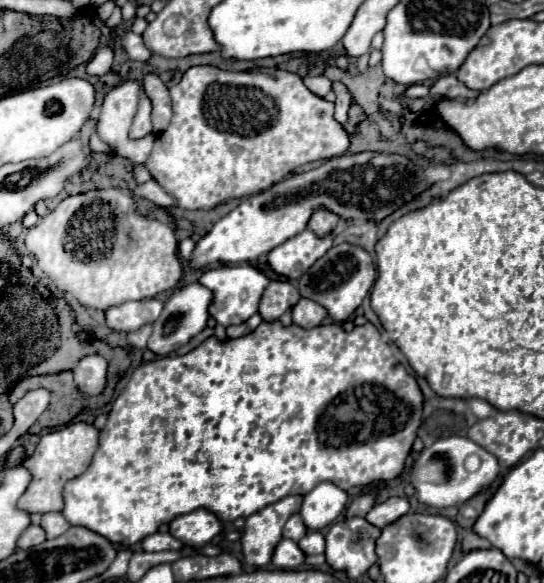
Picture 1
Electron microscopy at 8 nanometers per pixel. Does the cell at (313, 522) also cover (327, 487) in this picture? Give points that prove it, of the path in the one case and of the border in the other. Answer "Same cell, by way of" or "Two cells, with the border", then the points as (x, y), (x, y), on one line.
Same cell, by way of (320, 505)

